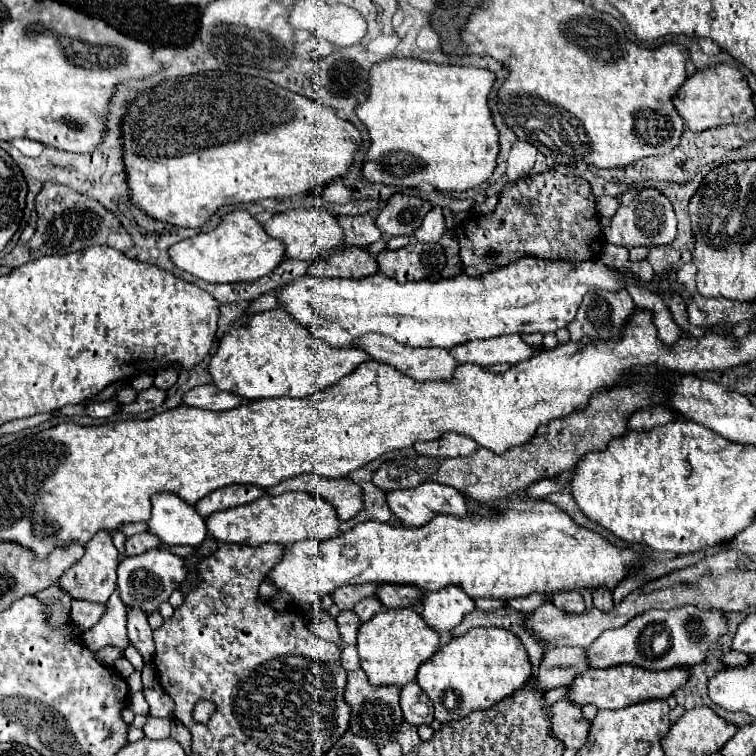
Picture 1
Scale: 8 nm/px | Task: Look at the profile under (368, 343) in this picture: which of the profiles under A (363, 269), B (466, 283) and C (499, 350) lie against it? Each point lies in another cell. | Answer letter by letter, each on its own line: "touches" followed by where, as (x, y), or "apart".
A: apart
B: touches (398, 341)
C: touches (453, 357)

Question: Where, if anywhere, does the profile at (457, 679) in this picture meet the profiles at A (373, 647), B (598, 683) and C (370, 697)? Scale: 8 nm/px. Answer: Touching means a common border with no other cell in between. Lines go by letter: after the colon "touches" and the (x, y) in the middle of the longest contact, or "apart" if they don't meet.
A: touches (424, 663)
B: apart
C: apart

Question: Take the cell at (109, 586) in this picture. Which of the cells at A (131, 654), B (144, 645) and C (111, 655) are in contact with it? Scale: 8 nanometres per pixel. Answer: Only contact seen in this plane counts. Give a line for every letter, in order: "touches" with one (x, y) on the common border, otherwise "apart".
A: apart
B: apart
C: apart

